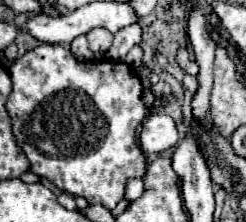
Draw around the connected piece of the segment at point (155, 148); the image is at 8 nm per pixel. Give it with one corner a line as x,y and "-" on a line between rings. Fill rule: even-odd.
152,114
140,132
140,146
146,154
162,154
164,150
176,146
178,130
170,116
166,114

